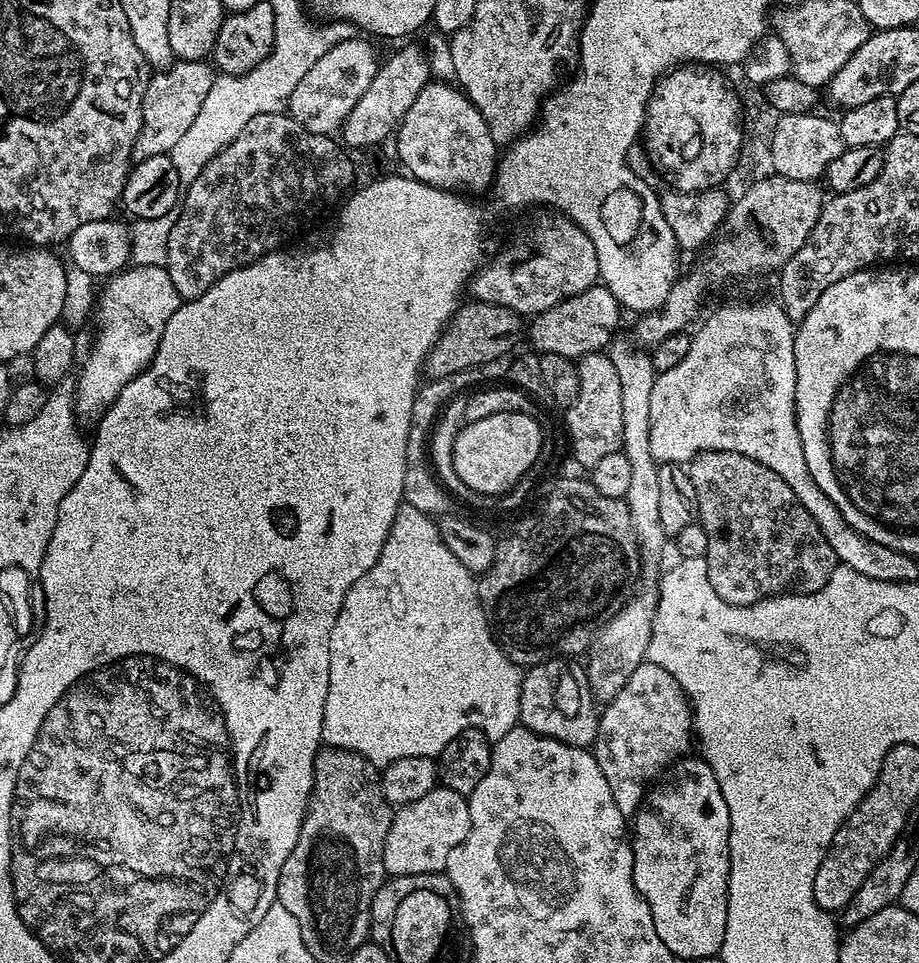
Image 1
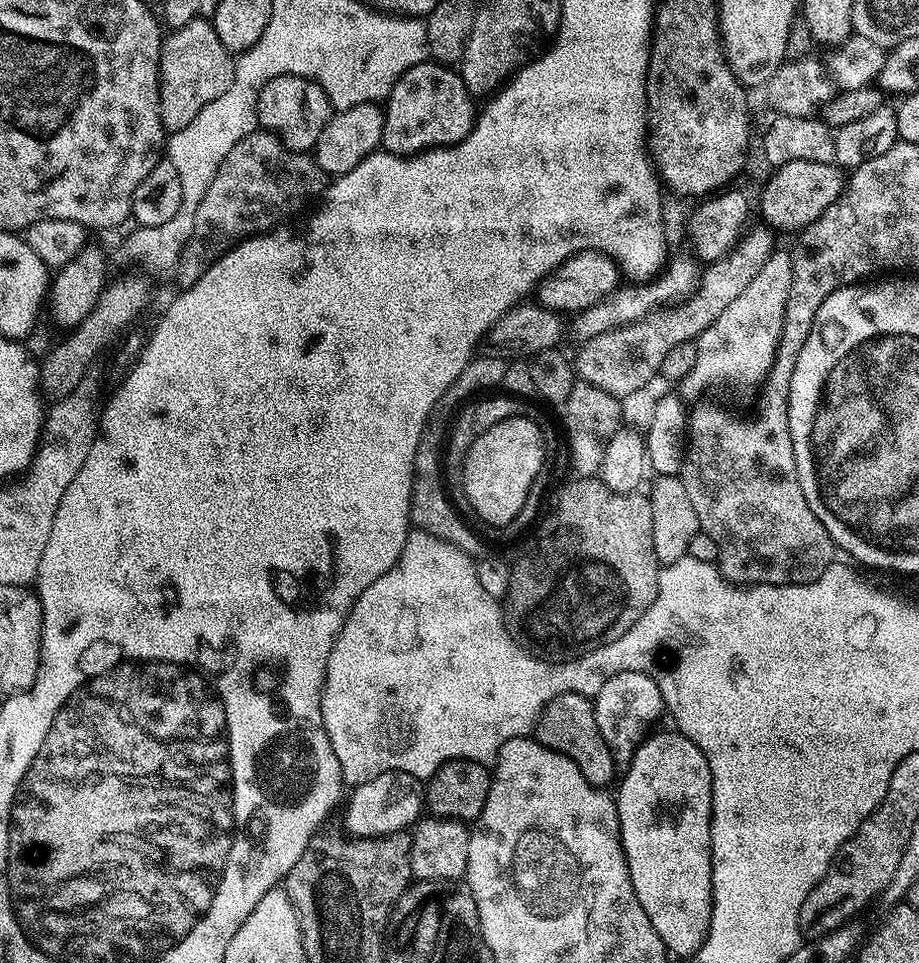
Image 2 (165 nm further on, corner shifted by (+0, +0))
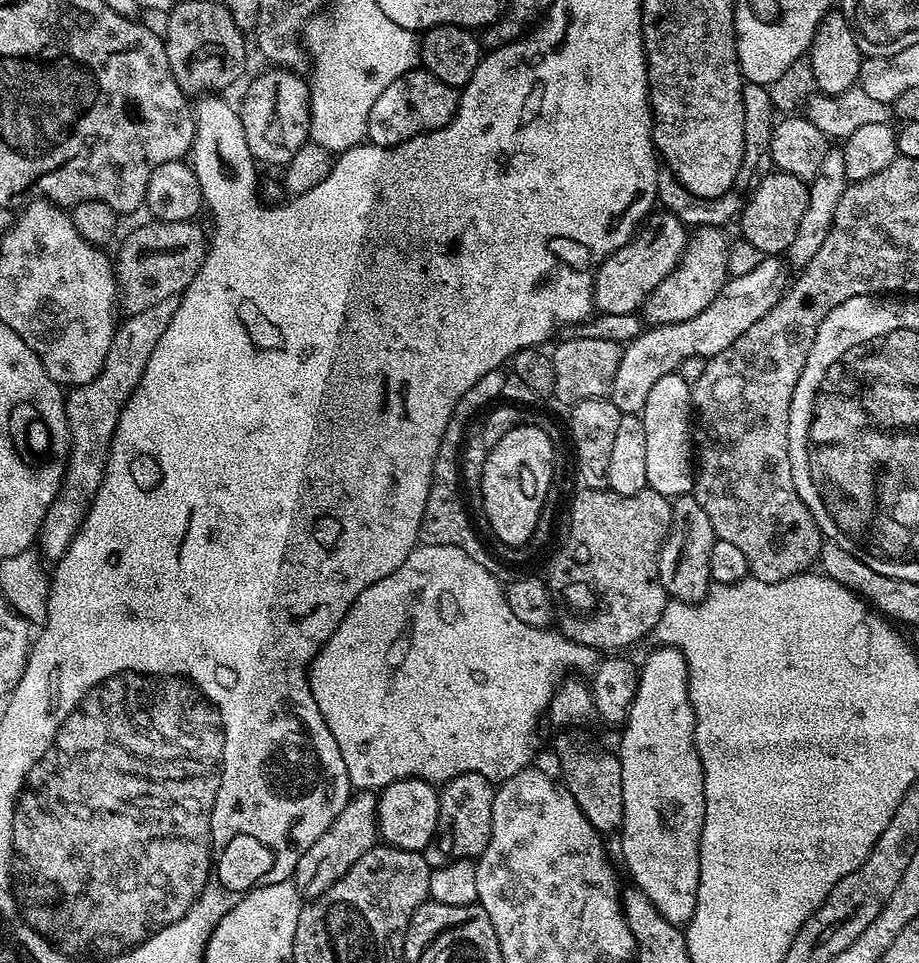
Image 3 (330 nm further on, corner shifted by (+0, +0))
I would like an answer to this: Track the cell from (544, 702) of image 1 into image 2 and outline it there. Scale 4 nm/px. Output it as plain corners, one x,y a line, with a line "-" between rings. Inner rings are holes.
567,692
554,698
542,710
540,721
534,729
534,736
550,750
566,754
566,758
570,758
570,762
574,762
574,766
582,770
582,778
586,778
586,782
590,782
595,788
604,788
612,779
617,779
618,765
598,730
596,705
589,697
577,692

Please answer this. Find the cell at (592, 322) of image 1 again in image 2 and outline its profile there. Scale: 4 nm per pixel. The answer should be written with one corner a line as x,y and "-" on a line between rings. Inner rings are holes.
673,255
671,259
665,263
662,271
653,276
647,282
632,282
627,286
621,287
619,290
607,296
602,302
598,302
594,306
590,306
586,310
575,313
573,324
570,324
570,332
577,336
577,341
583,342
590,338
598,338
598,334
606,334
615,328
621,328
627,324
633,324
642,319
646,314
655,312
658,308
666,308
675,306
681,300
686,299
694,289
696,283
700,281
702,264
695,255
688,256

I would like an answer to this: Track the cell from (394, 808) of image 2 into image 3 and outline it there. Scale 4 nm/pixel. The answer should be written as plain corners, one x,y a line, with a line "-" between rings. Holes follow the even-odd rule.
372,790
357,791
349,799
342,814
338,814
338,818
334,818
334,822
330,822
326,834
322,834
322,838
318,838
318,842
314,842
314,846
310,846
310,850
306,850
300,855
300,861
294,873
296,889
304,898
321,896
327,888
334,886
334,882
338,882
342,878
342,874
346,874
346,870
350,870
350,866
354,866
354,862
358,862
358,858
362,854
377,847
377,844
377,793

